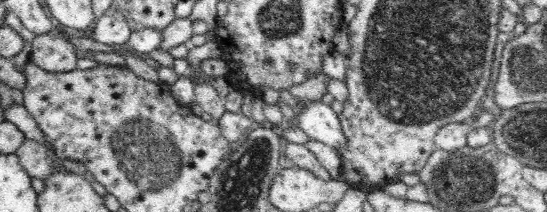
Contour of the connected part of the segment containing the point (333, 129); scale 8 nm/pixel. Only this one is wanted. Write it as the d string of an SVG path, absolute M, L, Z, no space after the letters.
M302 102L295 125L311 139L321 141L337 152L346 151L347 139L339 115L323 102Z

